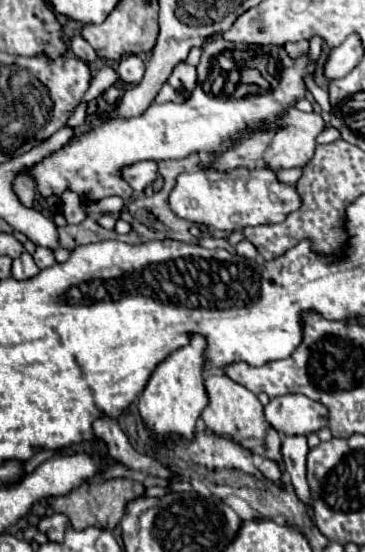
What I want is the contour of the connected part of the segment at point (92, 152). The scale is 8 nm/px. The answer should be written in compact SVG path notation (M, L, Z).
M215 36L211 42L203 46L201 62L197 64L197 88L191 98L183 104L151 104L145 114L137 118L115 118L107 120L101 126L85 132L83 136L71 140L59 152L43 158L31 170L37 190L43 198L55 194L61 196L63 190L75 190L83 202L101 200L105 196L121 196L129 198L133 194L131 186L121 178L119 170L127 164L139 160L169 160L169 158L185 158L193 152L221 152L233 140L237 140L239 130L247 124L263 124L265 120L273 120L283 114L287 106L293 106L295 100L303 98L303 70L305 56L291 60L287 52L279 46L273 46L275 60L275 84L267 94L247 96L243 100L235 100L233 96L217 94L211 86L215 84L215 62L223 50L233 50L235 44L225 42L221 36Z

